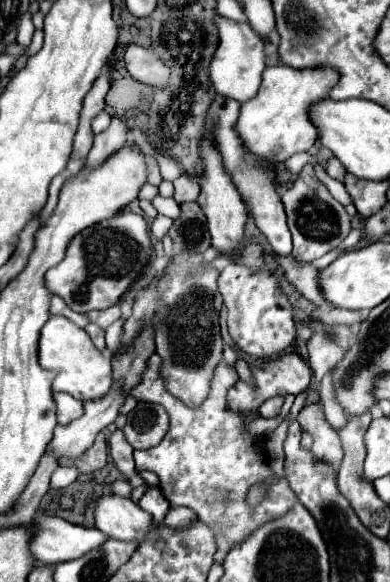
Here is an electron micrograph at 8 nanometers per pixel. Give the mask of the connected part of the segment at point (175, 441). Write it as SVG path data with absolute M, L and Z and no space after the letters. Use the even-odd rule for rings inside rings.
M153 354L147 366L147 372L141 378L141 384L131 390L131 394L137 400L149 400L149 402L161 404L171 418L171 428L157 446L133 452L135 470L155 472L159 476L159 488L171 508L179 508L179 506L191 508L201 522L209 524L217 532L217 542L219 542L219 552L215 554L217 564L223 564L229 550L235 544L241 544L261 524L281 518L285 512L289 512L297 504L297 496L289 488L287 480L283 476L277 478L273 470L269 468L269 458L263 452L265 440L261 436L249 434L247 430L249 422L259 418L257 412L251 416L245 416L239 412L239 422L225 420L225 418L213 420L211 412L199 412L199 410L231 410L227 406L225 396L227 396L227 390L237 380L239 376L235 368L219 364L215 368L211 390L205 402L197 408L189 408L167 392L163 376L161 376L161 358ZM217 432L221 436L219 440L213 438L213 434ZM261 482L267 486L267 496L257 506L249 506L247 494L251 486Z

